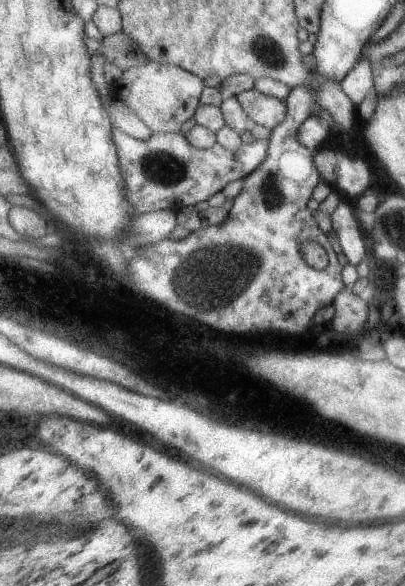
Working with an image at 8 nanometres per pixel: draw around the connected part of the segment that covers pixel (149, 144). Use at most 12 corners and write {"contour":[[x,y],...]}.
{"contour":[[115,127],[136,215],[198,206],[267,162],[272,140],[232,150],[182,131]]}

